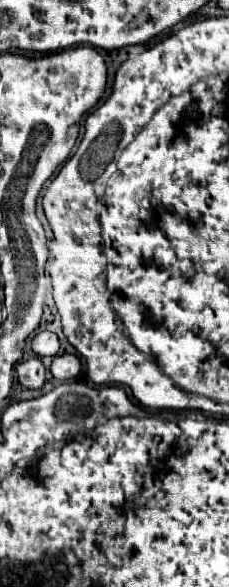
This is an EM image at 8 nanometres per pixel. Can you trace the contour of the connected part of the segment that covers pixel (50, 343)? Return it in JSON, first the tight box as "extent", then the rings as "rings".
{"extent":[33,330,61,356],"rings":[[[43,330],[33,338],[33,352],[39,356],[55,356],[61,348],[61,342],[55,332]]]}

